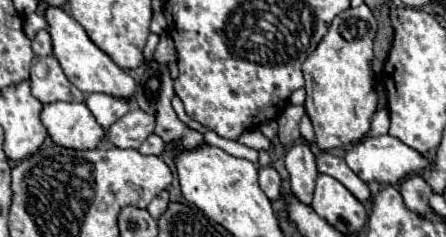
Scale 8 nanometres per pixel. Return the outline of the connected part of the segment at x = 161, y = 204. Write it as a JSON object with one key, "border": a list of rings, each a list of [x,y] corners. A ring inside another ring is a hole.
{"border":[[[161,191],[161,193],[147,205],[147,211],[151,213],[153,219],[157,219],[157,217],[167,209],[167,203],[169,203],[169,191]]]}

